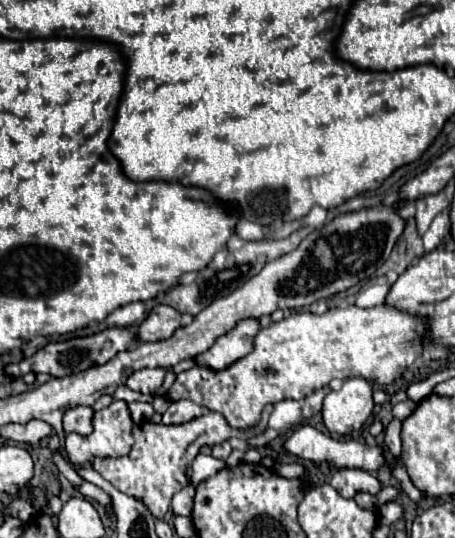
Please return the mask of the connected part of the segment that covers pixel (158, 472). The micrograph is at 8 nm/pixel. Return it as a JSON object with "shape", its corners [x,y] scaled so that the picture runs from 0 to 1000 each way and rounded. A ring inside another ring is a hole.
{"shape":[[[598,753],[580,757],[576,779],[567,786],[567,794],[541,801],[523,801],[510,797],[497,779],[484,768],[470,764],[453,764],[444,775],[431,775],[413,786],[400,790],[358,790],[341,788],[332,783],[314,784],[295,797],[295,831],[290,831],[281,848],[270,849],[215,849],[207,853],[207,872],[233,890],[242,894],[259,913],[303,928],[308,935],[321,935],[321,946],[343,961],[356,965],[360,954],[374,946],[374,931],[378,920],[387,913],[396,913],[409,898],[418,898],[420,864],[440,835],[448,827],[470,831],[488,820],[501,820],[510,812],[527,812],[527,816],[549,816],[558,809],[580,805],[585,786],[589,786],[589,771],[598,764]]]}

